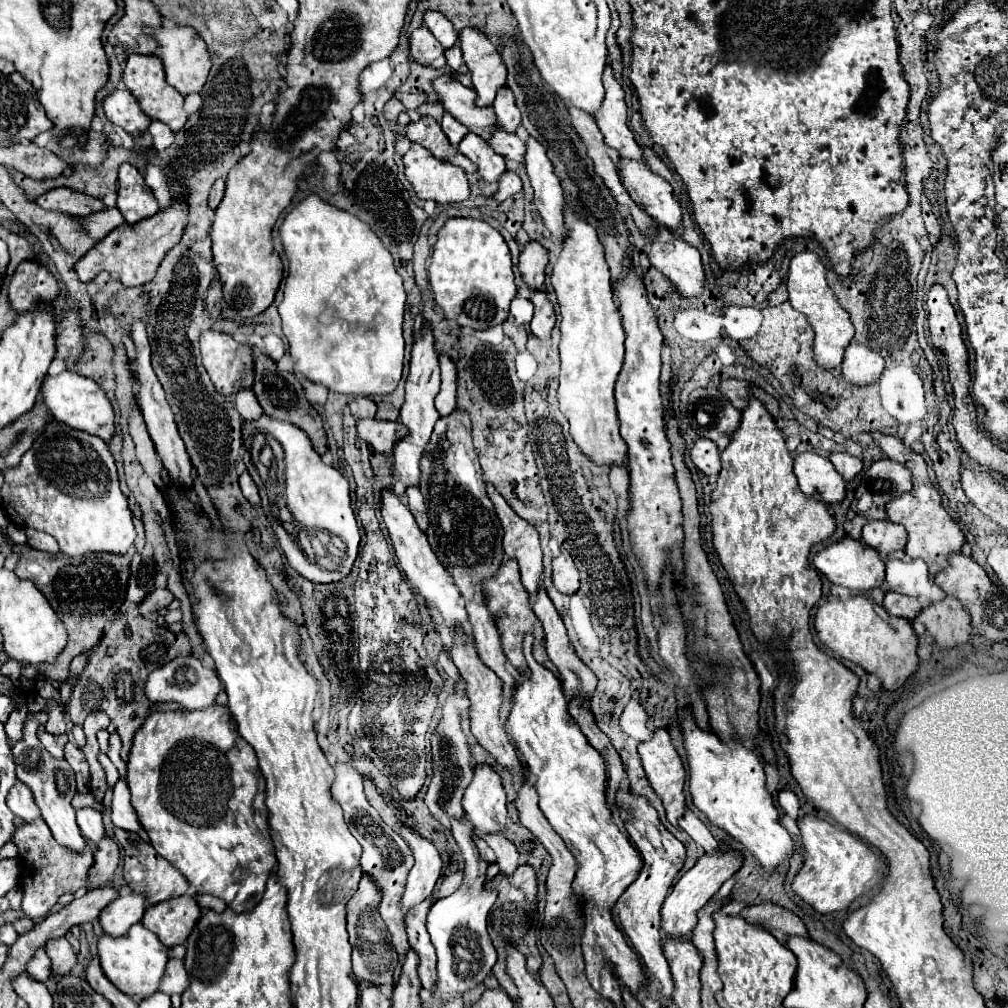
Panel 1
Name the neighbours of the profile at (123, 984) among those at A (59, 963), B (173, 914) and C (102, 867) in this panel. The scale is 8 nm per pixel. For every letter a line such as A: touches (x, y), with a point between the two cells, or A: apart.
A: apart
B: touches (154, 933)
C: apart

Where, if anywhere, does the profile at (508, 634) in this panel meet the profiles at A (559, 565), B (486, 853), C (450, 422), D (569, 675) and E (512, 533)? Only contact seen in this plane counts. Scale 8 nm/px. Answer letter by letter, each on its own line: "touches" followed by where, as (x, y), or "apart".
A: apart
B: apart
C: touches (492, 614)
D: touches (543, 631)
E: touches (520, 577)

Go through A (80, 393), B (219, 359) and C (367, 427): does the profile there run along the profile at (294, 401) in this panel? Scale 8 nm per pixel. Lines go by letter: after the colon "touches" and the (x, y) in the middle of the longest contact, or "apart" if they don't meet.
A: apart
B: touches (253, 365)
C: apart

